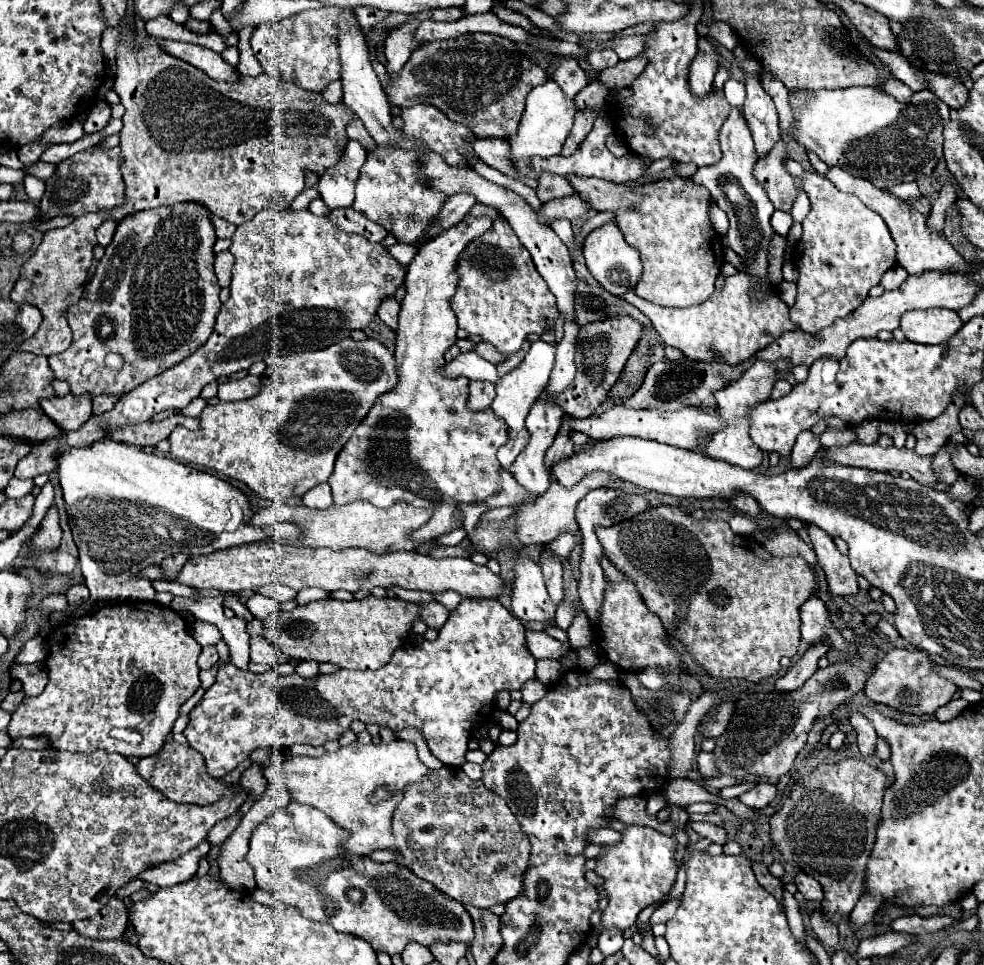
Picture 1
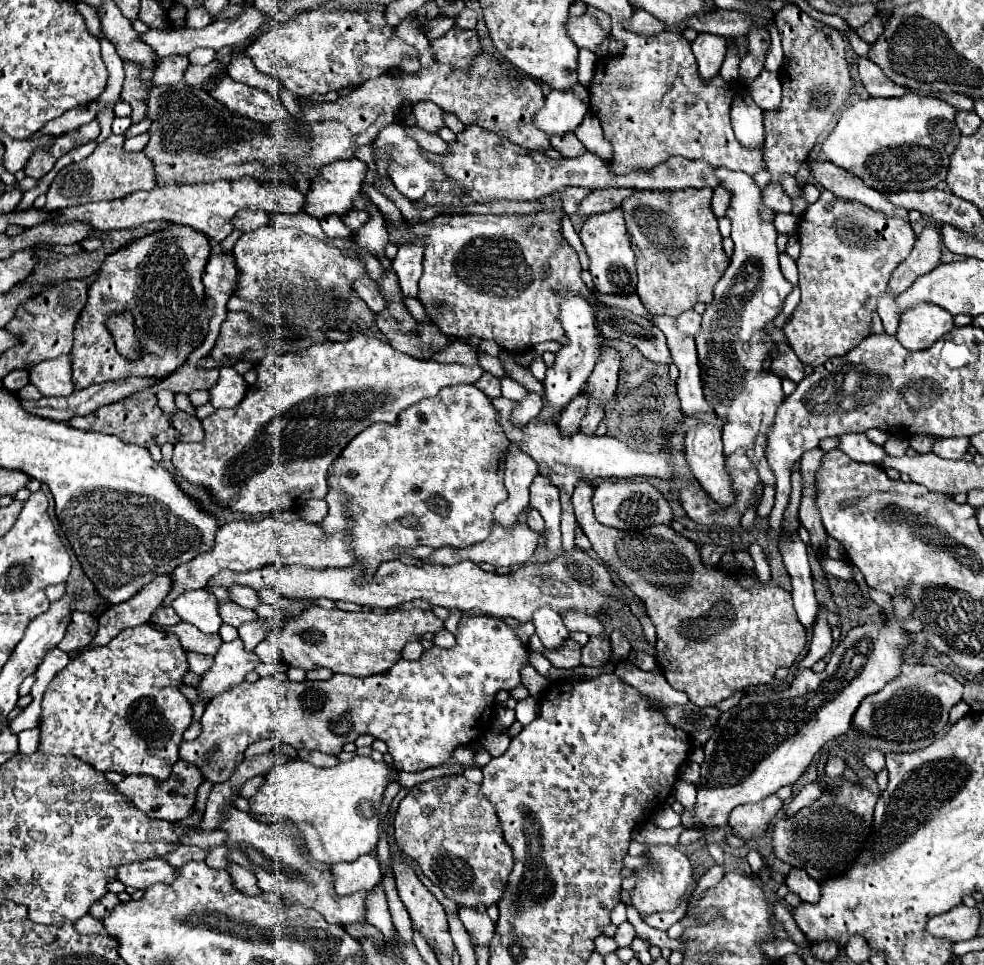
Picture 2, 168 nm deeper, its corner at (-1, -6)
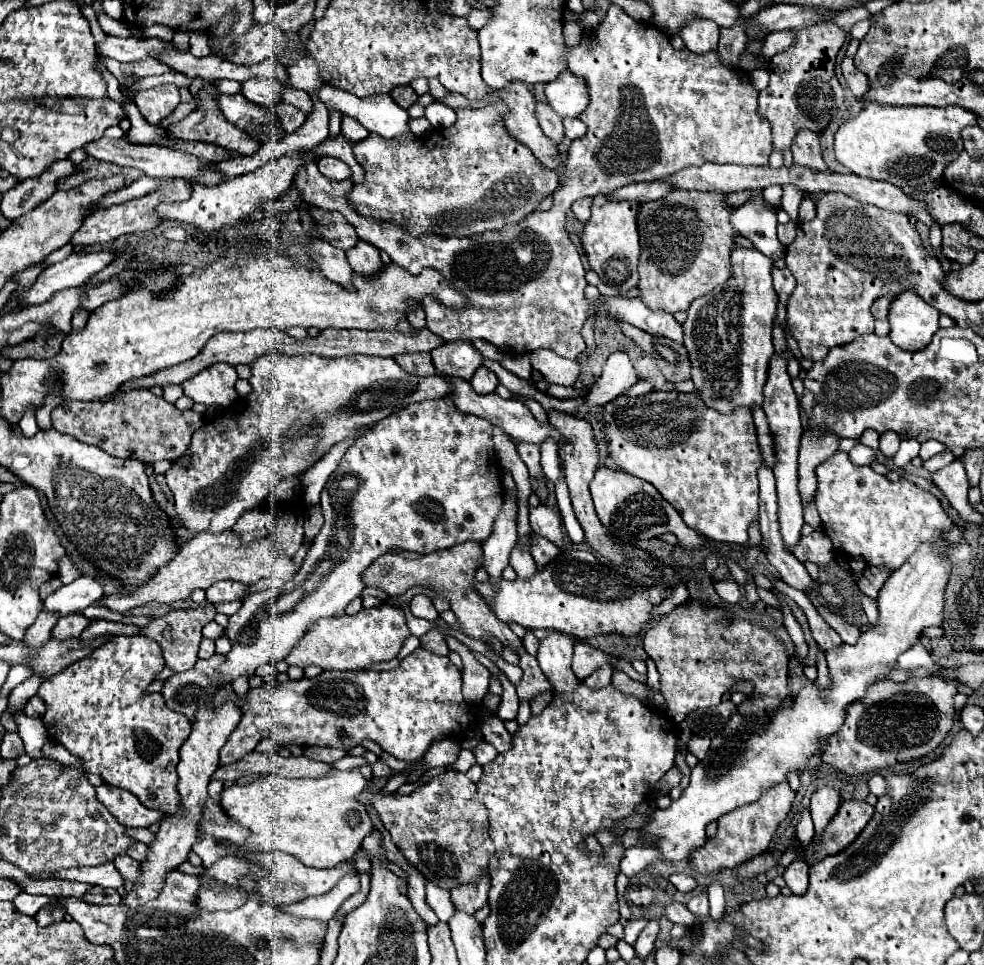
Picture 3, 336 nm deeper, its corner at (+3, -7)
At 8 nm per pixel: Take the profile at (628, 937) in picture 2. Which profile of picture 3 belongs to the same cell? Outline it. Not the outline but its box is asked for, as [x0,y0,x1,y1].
[624,919,646,945]

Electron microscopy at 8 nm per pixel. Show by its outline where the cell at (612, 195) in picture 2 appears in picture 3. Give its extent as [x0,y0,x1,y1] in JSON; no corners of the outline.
[612,181,676,203]

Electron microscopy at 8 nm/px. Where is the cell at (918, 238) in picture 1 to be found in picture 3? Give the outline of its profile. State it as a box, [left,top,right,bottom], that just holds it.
[790,129,828,171]

